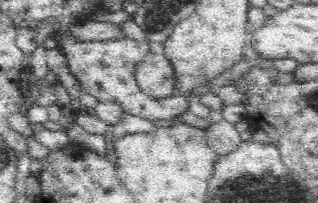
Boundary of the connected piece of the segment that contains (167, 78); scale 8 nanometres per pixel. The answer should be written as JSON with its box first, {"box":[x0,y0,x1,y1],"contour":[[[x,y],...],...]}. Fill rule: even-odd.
{"box":[134,51,174,100],"contour":[[[161,51],[148,53],[134,67],[134,77],[140,90],[156,100],[173,95],[174,72],[171,61]]]}

